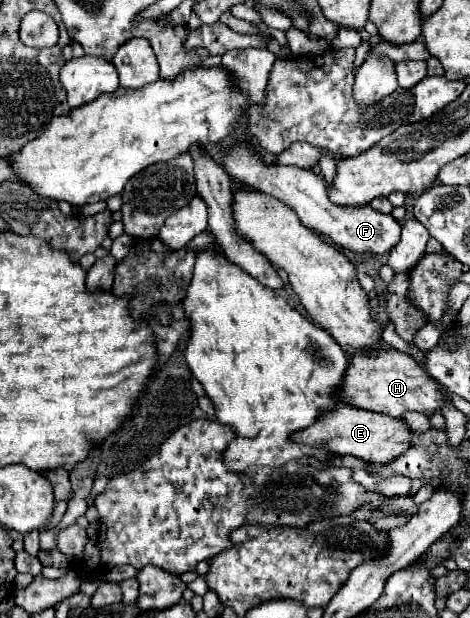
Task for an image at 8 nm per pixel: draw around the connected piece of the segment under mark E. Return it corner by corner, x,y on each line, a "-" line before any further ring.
343,404
335,412
323,414
319,422
315,422
311,428
305,428
303,434
299,432
295,440
303,440
303,444
313,444
313,446
323,442
327,448
331,448
341,456
349,454
365,462
387,464
391,460
397,460
403,452
407,452
407,448
411,448
413,430
403,420
395,420
391,416
383,416
383,414
375,414
363,408

